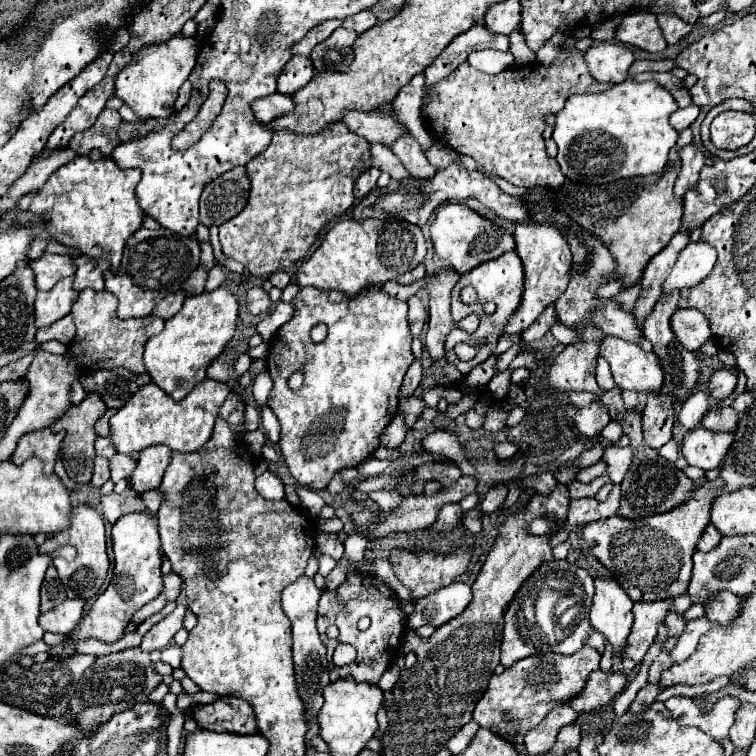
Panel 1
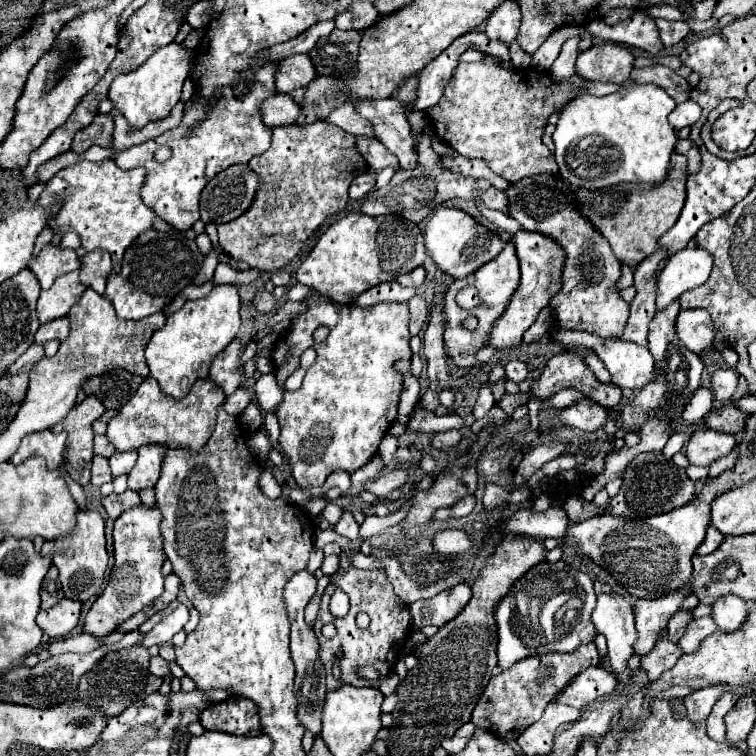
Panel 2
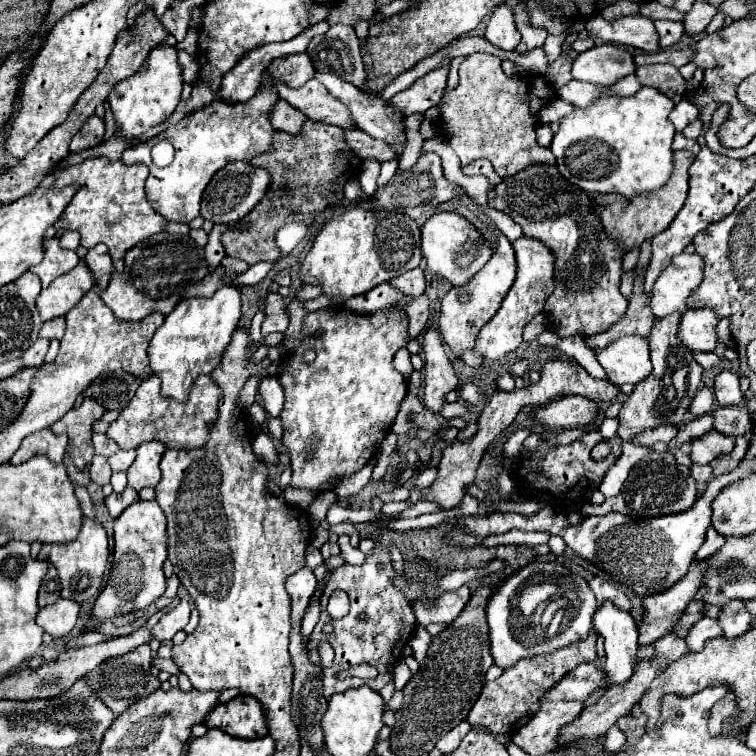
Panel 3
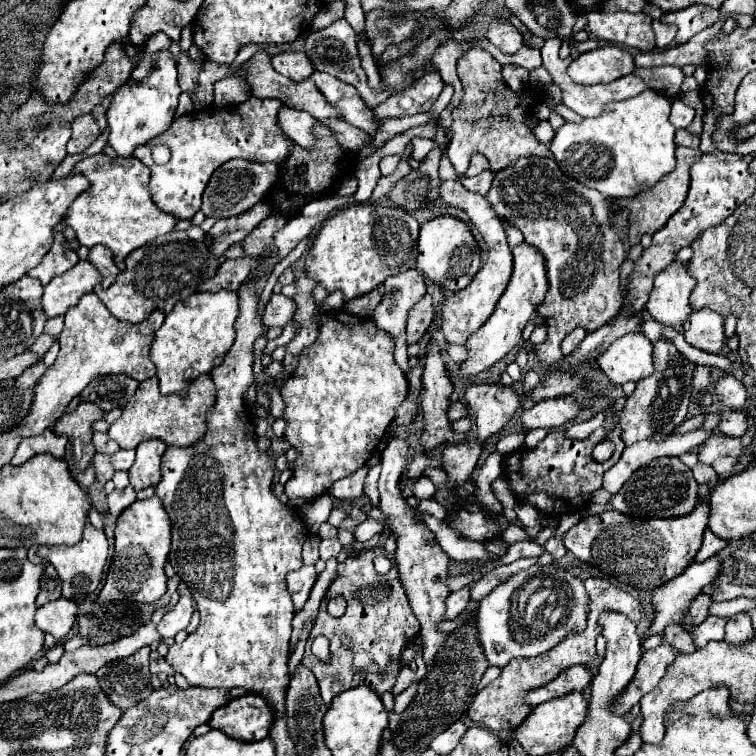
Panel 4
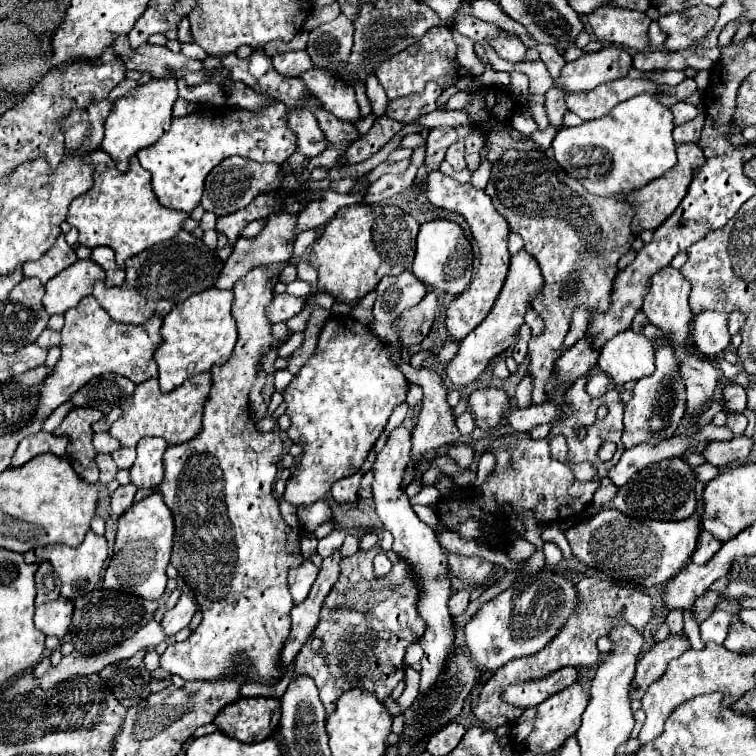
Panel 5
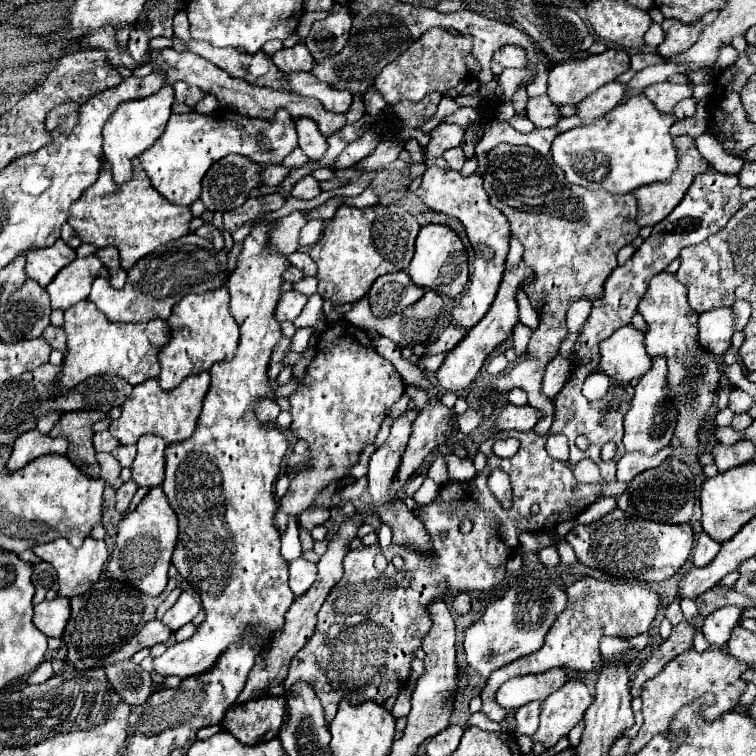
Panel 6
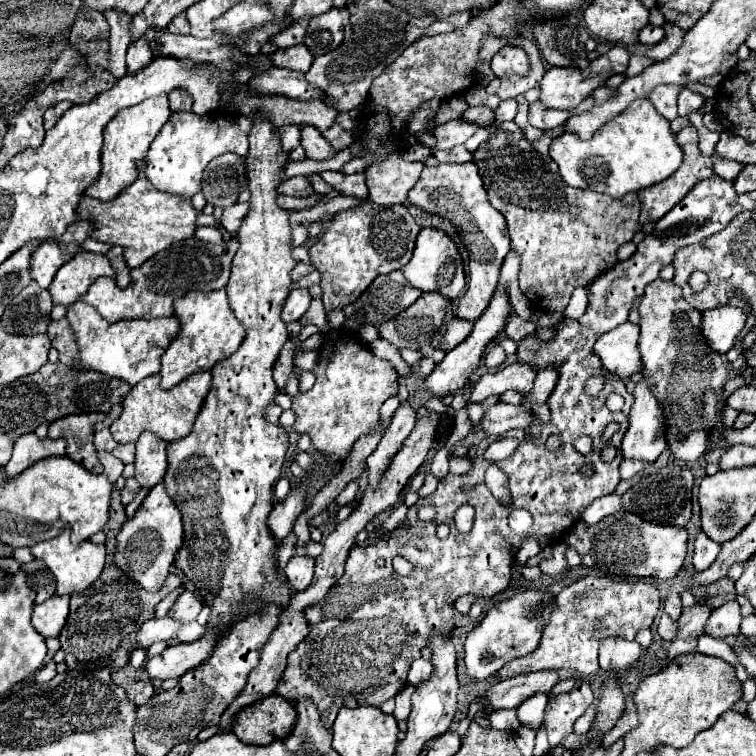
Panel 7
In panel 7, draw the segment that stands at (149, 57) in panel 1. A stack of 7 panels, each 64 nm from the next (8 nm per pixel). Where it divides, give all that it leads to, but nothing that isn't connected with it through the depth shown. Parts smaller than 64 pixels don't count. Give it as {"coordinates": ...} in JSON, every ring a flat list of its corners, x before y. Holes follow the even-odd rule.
{"coordinates":[[166,96,144,100,136,108,126,108,124,112,118,112,104,130,100,176,84,190,84,194,90,198,98,198,98,200,112,200,112,198,116,198,116,194,120,190,128,188,138,178,134,158,148,154,152,140,158,136,158,132,162,130,162,126,166,124,168,118,170,118,170,108,168,108]]}

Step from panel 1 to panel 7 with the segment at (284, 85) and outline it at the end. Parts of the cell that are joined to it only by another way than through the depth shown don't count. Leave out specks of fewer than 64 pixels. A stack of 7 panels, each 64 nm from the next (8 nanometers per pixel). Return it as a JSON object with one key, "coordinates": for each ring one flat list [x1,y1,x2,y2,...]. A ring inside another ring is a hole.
{"coordinates":[[296,44,290,48,280,48,270,56,272,64,278,68,288,68,288,70,296,70,296,72,308,72,310,64,312,64,312,54,308,52,308,48,304,48,304,44]]}

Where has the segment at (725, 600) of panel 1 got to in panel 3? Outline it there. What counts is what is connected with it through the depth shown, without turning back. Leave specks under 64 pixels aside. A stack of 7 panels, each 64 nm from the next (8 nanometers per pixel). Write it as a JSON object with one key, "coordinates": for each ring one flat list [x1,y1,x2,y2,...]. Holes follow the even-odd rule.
{"coordinates":[[732,600,728,602,724,608,722,608,722,614,720,614,720,626,724,630,724,636,726,638,740,638,744,636,750,626,752,626,752,616,750,612,744,608,742,602,738,600]]}

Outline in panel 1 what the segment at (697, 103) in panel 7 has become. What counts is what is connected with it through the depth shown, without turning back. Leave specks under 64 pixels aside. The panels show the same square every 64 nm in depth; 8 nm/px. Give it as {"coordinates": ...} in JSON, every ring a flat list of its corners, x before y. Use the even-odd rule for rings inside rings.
{"coordinates":[[690,104,686,108,678,108,672,116,670,116,670,124,676,132,682,132,684,128,688,128,700,114,700,108,696,104]]}

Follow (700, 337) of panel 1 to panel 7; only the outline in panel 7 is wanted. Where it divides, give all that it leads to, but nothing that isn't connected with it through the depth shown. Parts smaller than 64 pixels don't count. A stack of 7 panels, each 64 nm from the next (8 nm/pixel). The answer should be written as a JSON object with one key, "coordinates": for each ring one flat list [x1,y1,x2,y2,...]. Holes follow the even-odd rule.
{"coordinates":[[730,304,718,306,714,310,706,310,702,314,704,320,704,338,718,352,728,352,734,346,734,340,744,330,746,312,742,308,734,308]]}

